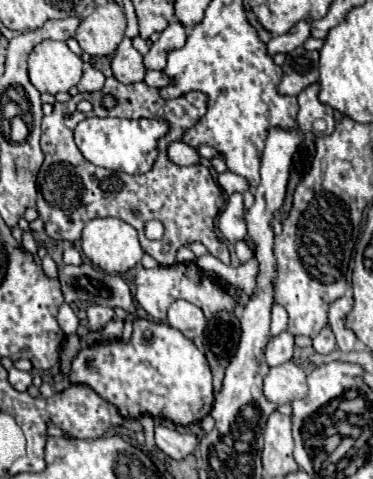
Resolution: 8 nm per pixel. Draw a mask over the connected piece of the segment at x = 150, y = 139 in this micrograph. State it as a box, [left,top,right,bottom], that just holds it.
[74,118,168,174]

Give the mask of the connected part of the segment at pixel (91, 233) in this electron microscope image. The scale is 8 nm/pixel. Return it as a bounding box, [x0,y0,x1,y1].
[82,218,144,274]

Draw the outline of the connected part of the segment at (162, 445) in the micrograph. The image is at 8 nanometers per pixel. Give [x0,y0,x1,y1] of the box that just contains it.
[156,426,198,460]

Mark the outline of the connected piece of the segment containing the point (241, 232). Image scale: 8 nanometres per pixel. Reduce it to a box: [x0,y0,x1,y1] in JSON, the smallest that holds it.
[218,194,246,242]

